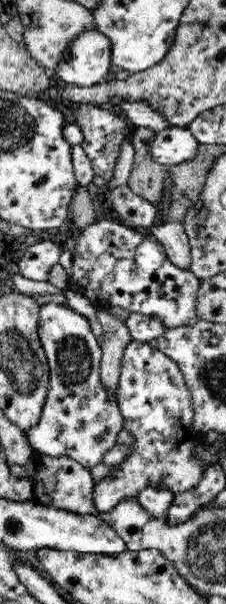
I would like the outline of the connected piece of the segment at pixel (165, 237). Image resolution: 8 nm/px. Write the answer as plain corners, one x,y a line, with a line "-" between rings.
165,220
147,229
164,248
164,254
172,264
190,270
191,245
182,222

